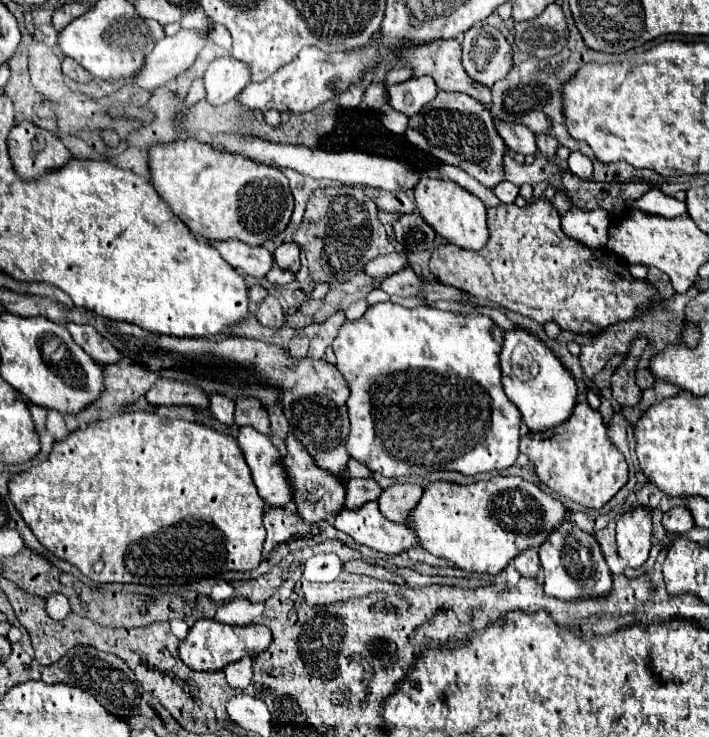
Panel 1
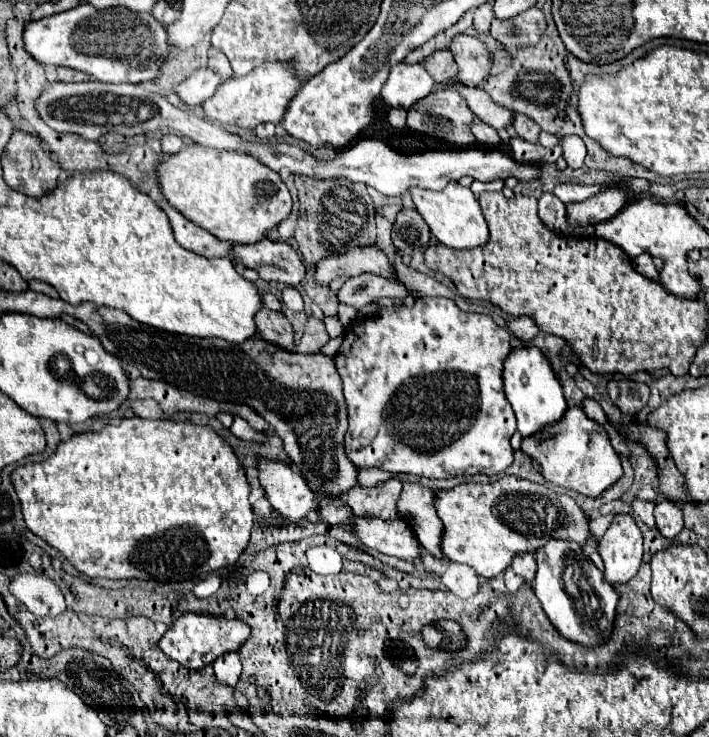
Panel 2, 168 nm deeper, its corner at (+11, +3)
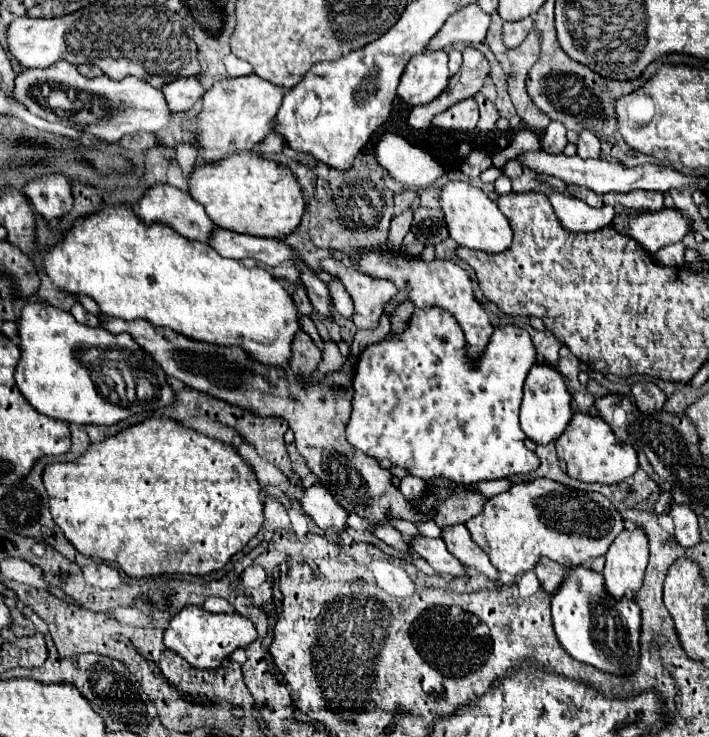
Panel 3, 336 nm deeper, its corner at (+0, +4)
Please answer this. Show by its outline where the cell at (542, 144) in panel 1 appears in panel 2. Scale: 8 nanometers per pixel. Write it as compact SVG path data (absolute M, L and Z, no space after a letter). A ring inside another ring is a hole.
M515 113L515 123L513 123L517 135L529 143L537 143L537 137L539 137L539 125L535 121L531 121L529 117L525 115L517 115Z

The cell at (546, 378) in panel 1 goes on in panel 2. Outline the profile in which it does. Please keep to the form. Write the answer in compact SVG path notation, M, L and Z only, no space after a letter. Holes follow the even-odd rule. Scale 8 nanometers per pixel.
M515 347L515 349L511 349L511 353L503 365L505 365L503 367L505 395L515 411L517 431L523 437L535 433L537 429L543 429L545 425L553 425L563 417L563 413L567 409L567 403L563 397L563 387L561 387L559 379L555 377L555 373L549 365L549 359L545 357L543 351L539 351L537 347Z

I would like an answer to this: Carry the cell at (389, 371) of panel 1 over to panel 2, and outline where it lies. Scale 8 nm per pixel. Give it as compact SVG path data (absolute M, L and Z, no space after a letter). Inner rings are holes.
M421 297L415 301L413 307L381 307L377 315L367 319L357 319L345 329L343 343L335 355L337 373L343 379L343 395L347 401L349 411L349 429L345 435L345 453L355 467L379 467L389 473L409 473L417 477L429 479L449 479L461 475L497 475L505 471L513 463L513 449L509 445L511 435L515 433L515 415L505 399L503 385L501 385L501 369L503 361L511 349L511 335L499 327L489 315L465 313L461 311L451 299L445 297Z

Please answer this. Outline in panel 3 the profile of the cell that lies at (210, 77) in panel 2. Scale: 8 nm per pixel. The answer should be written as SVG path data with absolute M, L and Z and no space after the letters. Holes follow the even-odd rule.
M180 78L162 86L162 94L166 98L170 112L186 112L190 110L204 94L200 82L196 78Z

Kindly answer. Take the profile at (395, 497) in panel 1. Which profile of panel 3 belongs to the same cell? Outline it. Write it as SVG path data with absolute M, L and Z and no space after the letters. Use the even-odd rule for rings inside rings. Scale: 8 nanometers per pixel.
M456 524L452 528L444 528L444 536L442 540L446 542L448 550L462 560L468 568L474 568L478 572L482 572L486 578L498 582L500 572L496 570L496 566L492 566L488 554L472 540L468 528L464 524Z

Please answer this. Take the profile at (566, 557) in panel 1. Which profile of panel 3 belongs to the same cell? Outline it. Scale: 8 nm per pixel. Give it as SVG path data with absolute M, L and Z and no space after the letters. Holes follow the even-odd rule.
M568 568L566 582L552 594L552 622L562 648L578 662L602 672L630 676L640 660L640 608L634 600L612 600L604 592L604 578L590 568Z

